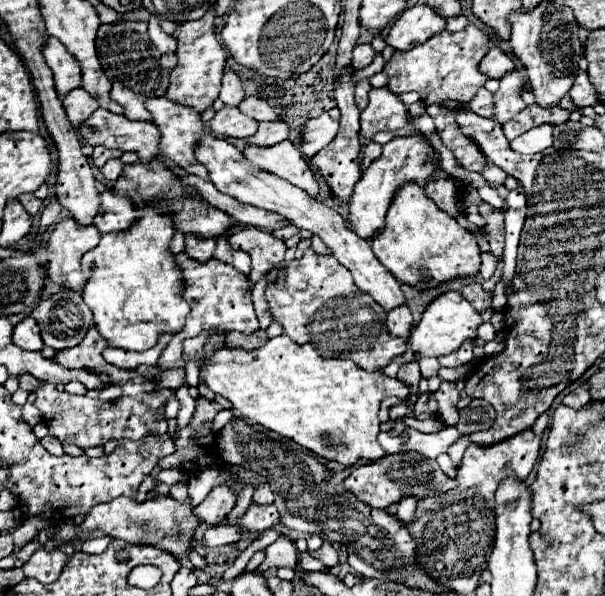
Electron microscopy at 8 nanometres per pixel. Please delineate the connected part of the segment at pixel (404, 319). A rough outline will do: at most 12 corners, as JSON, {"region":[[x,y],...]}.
{"region":[[406,306],[388,312],[390,336],[408,340],[412,314]]}

